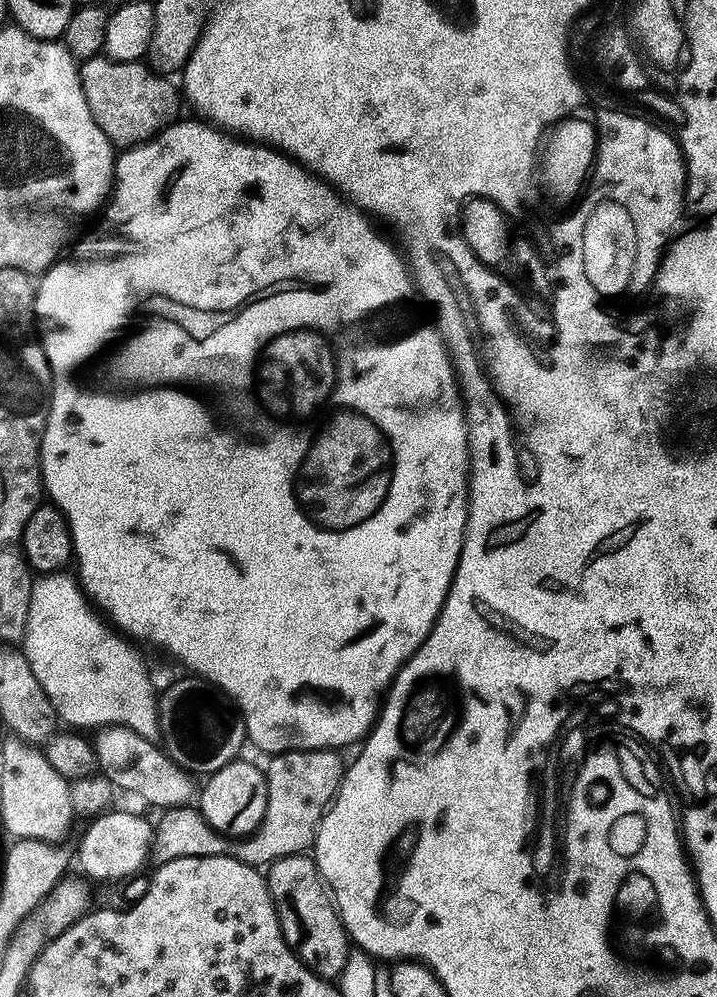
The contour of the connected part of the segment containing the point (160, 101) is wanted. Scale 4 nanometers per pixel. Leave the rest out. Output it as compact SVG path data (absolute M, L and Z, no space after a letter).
M101 54L79 65L82 94L86 94L86 106L94 114L94 122L106 134L113 149L127 150L145 144L153 136L163 132L166 125L177 123L182 96L171 84L167 75L153 72L147 63L123 63L109 60Z

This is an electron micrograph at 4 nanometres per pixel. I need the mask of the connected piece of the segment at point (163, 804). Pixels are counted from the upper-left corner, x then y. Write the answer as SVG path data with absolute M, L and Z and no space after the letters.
M109 725L99 729L92 740L96 764L99 773L115 785L119 791L126 791L138 796L157 809L185 807L195 795L193 777L183 768L178 767L169 753L165 754L152 743L149 737L134 734L126 727Z

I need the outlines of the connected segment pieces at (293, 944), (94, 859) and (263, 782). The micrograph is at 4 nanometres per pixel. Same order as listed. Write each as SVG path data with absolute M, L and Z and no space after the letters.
M311 855L283 856L267 865L266 879L285 942L293 954L323 980L335 981L350 951L348 932Z
M108 810L97 815L80 840L80 868L85 877L96 880L120 880L132 876L150 856L153 825L142 817L127 816L124 812Z
M237 758L222 766L222 770L211 773L198 792L199 812L215 832L229 838L251 836L266 814L266 794L268 781L263 767L251 764L245 758Z

